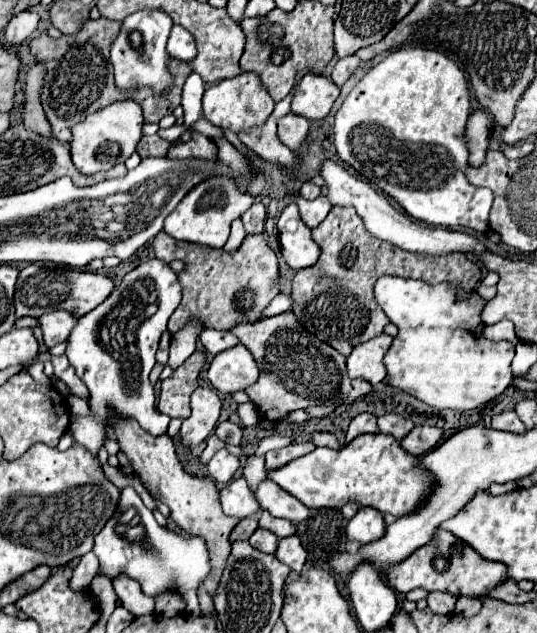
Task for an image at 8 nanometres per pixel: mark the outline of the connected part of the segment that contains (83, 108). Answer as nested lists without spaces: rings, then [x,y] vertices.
[[[99,18],[99,20],[87,20],[83,24],[83,28],[79,28],[79,32],[71,34],[71,36],[61,36],[61,38],[49,38],[45,32],[33,36],[27,46],[31,56],[45,64],[45,80],[43,80],[43,88],[41,88],[41,104],[47,116],[47,122],[53,128],[53,134],[61,140],[61,142],[69,142],[71,140],[71,128],[83,120],[85,116],[117,102],[117,100],[135,100],[139,102],[145,111],[143,118],[145,123],[158,124],[159,120],[167,114],[173,112],[175,106],[179,106],[181,102],[181,86],[183,86],[183,78],[187,78],[191,74],[191,66],[187,62],[179,62],[171,58],[171,74],[175,76],[175,84],[171,86],[171,90],[167,90],[163,96],[155,96],[155,92],[151,92],[151,88],[143,90],[135,90],[135,92],[119,92],[119,88],[115,88],[115,80],[111,80],[111,62],[109,62],[109,46],[115,40],[115,36],[119,34],[119,22],[107,20],[107,18]]]

